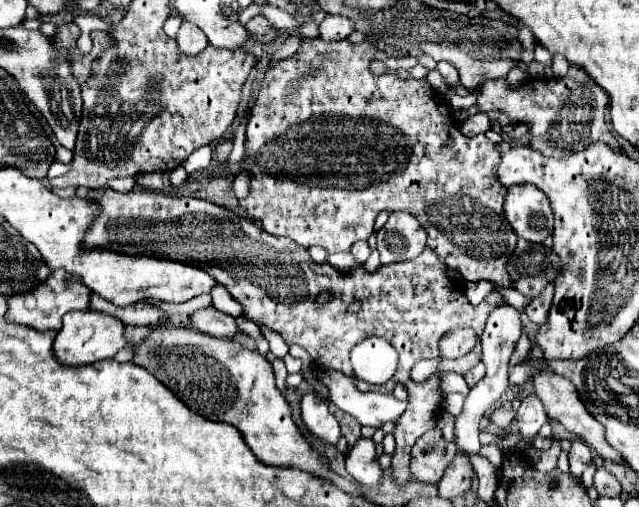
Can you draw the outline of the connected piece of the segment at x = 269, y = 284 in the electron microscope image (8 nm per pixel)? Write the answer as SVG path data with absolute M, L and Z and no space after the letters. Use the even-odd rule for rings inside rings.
M107 188L99 194L95 204L99 208L99 218L95 218L83 238L85 250L99 248L127 256L157 256L203 268L245 306L245 318L281 334L287 344L299 344L321 368L339 368L339 372L353 376L349 362L351 342L381 336L393 344L399 354L397 374L381 386L363 380L355 380L355 386L361 392L391 394L395 384L403 384L409 392L407 410L401 420L397 420L393 432L397 450L393 454L391 472L397 486L405 486L413 480L409 472L409 450L419 436L437 426L435 416L441 412L443 402L439 376L433 376L425 384L415 384L409 380L409 370L417 360L433 358L439 352L441 336L455 326L469 326L481 336L489 312L507 304L503 294L493 290L479 306L473 306L463 290L447 276L447 266L429 248L415 260L379 266L373 274L365 268L355 268L349 276L343 276L329 264L313 264L309 252L299 248L293 240L275 238L255 222L207 200L147 190L121 194ZM321 290L331 292L331 300L325 304L317 304ZM353 298L361 302L361 310L355 314L349 312Z

